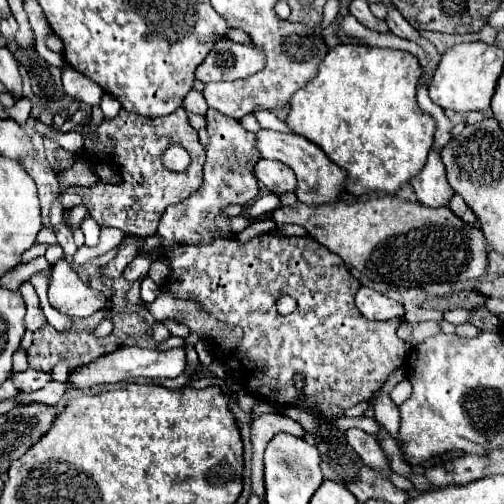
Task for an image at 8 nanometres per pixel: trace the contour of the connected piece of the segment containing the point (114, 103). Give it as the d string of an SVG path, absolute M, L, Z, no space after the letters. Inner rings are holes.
M104 92L104 94L102 94L100 108L102 108L102 112L104 112L104 118L112 118L112 116L116 116L116 114L118 114L118 110L120 110L122 106L120 106L120 102L118 102L112 94Z

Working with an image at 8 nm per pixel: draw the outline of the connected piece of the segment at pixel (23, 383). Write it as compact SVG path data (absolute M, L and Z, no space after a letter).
M28 368L28 370L24 370L24 372L14 372L14 374L10 376L10 380L14 382L14 386L16 386L20 392L34 392L34 390L44 388L44 386L52 380L52 374L42 372L42 370Z

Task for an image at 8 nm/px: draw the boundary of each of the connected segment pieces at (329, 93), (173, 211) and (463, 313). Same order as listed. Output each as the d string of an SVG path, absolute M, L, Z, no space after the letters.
M338 44L332 48L320 64L318 76L298 90L290 102L290 114L286 124L300 136L320 146L326 156L348 170L346 188L360 196L364 192L382 190L394 194L404 182L412 180L418 170L426 164L428 152L434 142L436 122L432 116L422 112L416 102L416 84L422 76L418 58L404 50L376 48L366 44Z
M214 108L208 110L208 136L210 142L206 146L206 164L204 178L196 192L190 194L180 204L170 206L158 224L158 236L164 240L174 240L180 244L210 244L214 238L232 238L234 232L230 228L230 216L222 214L228 204L246 206L258 194L258 180L254 176L254 166L260 160L260 152L256 150L256 134L242 128L236 118L224 116Z
M448 310L448 312L444 312L444 320L452 322L452 324L464 324L464 322L468 322L468 318L470 318L468 310Z

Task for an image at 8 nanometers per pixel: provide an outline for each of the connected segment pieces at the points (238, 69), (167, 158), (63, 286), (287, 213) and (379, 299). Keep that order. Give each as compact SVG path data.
M220 38L196 68L196 78L202 82L240 80L260 72L264 62L264 52L256 44L238 44L230 38Z
M174 144L172 148L168 148L168 152L164 152L164 166L170 168L172 172L174 170L182 172L182 170L188 168L188 164L190 164L190 156L188 156L188 152L184 148Z
M64 260L56 262L54 266L48 298L52 308L72 318L86 318L96 310L104 308L104 304L108 302L104 294L84 284L76 274L76 270Z
M382 196L360 200L352 204L344 204L342 200L326 206L306 206L296 202L294 206L282 206L272 214L276 226L284 224L300 224L306 232L324 248L338 254L350 268L366 274L374 282L384 282L396 288L418 288L434 282L464 282L472 278L480 278L486 274L488 266L488 250L486 240L480 228L468 226L460 222L460 218L452 216L452 210L442 208L428 208L420 202L406 202L396 196Z
M360 288L354 296L356 308L360 314L368 320L388 320L388 318L400 318L404 314L404 306L394 302L392 298L372 290L372 288Z

